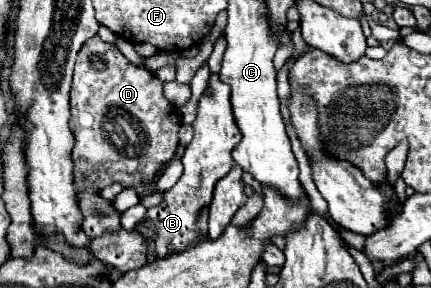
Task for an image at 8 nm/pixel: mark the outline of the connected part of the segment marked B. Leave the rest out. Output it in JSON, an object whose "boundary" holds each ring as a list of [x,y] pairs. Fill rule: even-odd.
{"boundary":[[[211,75],[209,79],[209,93],[203,93],[197,109],[197,119],[193,123],[195,137],[187,145],[183,155],[185,171],[181,179],[175,183],[173,189],[163,193],[163,203],[157,207],[147,209],[145,217],[135,225],[135,229],[147,239],[153,241],[155,257],[163,259],[173,253],[181,253],[189,247],[193,247],[197,241],[203,239],[201,229],[197,227],[199,209],[205,209],[211,203],[215,183],[223,179],[235,165],[231,151],[235,145],[239,145],[239,127],[235,125],[235,117],[231,113],[231,101],[229,101],[229,87],[219,81],[217,75]],[[149,221],[151,225],[145,225]]]}

